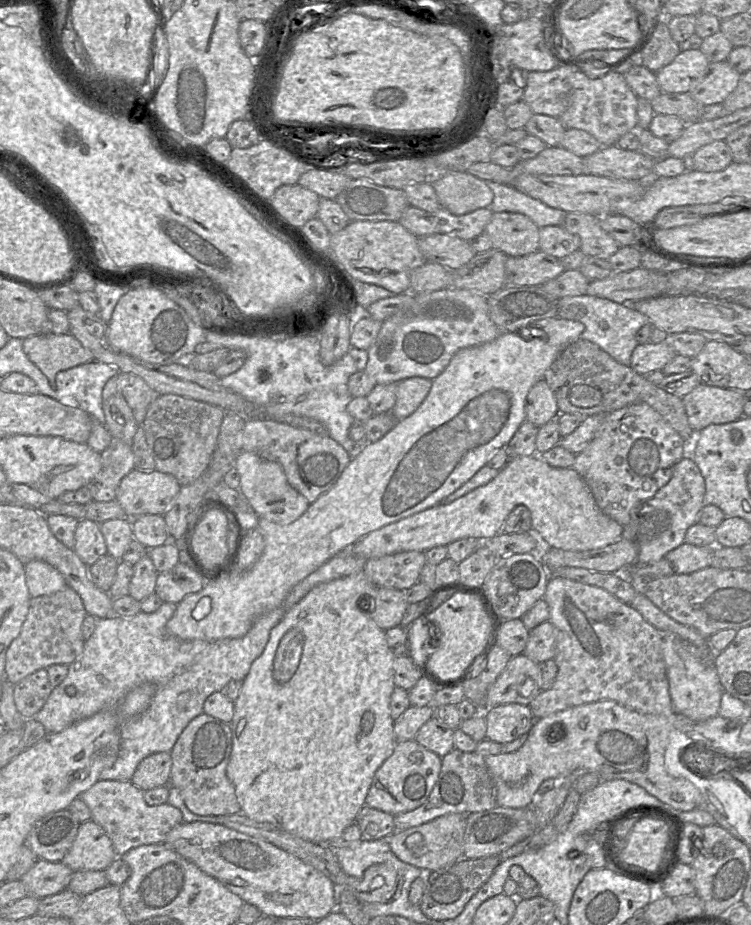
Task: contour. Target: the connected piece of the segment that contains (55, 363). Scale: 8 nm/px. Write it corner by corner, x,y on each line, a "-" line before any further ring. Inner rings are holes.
41,333
23,340
23,351
48,378
63,370
94,361
90,350
69,334

